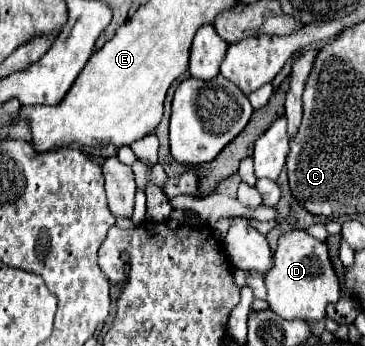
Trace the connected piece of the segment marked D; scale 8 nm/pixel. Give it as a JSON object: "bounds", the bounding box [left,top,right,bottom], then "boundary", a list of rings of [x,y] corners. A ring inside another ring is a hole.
{"bounds":[265,231,341,323],"boundary":[[[289,231],[281,235],[273,259],[275,267],[269,275],[265,275],[269,293],[267,303],[271,305],[271,311],[281,315],[283,319],[303,319],[307,323],[319,321],[325,317],[325,307],[339,301],[341,285],[329,261],[329,249],[307,231]]]}

